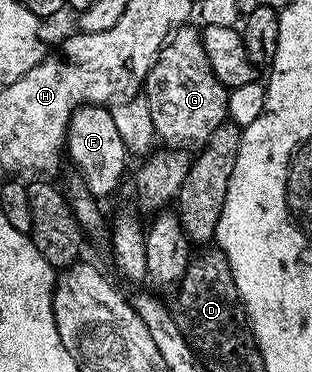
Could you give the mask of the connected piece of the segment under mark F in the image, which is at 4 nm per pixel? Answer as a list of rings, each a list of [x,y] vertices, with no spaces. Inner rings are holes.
[[[85,105],[73,113],[68,126],[66,155],[72,158],[84,178],[83,186],[94,197],[112,195],[119,189],[120,178],[124,175],[124,162],[130,159],[130,152],[114,125],[114,117],[104,105]]]

